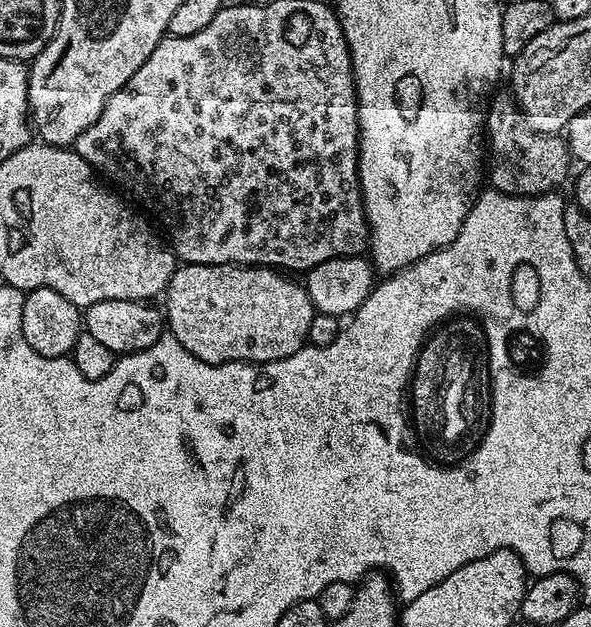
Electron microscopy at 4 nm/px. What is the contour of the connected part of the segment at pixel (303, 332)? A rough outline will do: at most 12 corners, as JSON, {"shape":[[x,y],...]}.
{"shape":[[180,264],[166,326],[198,360],[308,342],[307,285],[270,266]]}

